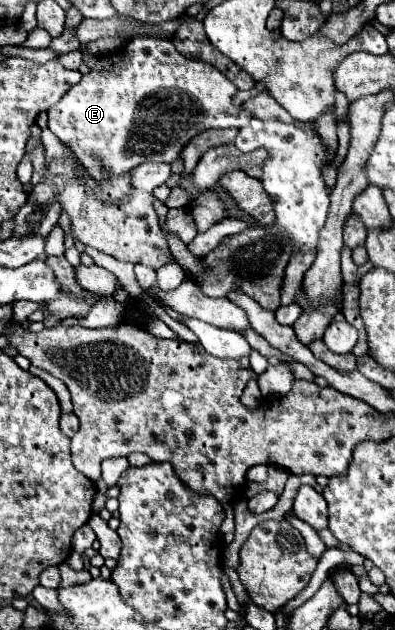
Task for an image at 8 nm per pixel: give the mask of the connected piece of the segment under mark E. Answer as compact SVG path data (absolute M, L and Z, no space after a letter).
M134 37L128 45L112 55L92 57L84 55L84 63L90 65L90 73L82 81L68 89L68 93L48 109L48 127L64 143L68 143L80 161L90 169L96 181L104 181L110 171L122 173L134 169L144 161L172 163L178 159L182 147L206 129L244 127L252 113L232 105L236 87L210 63L182 57L172 41L156 37Z

